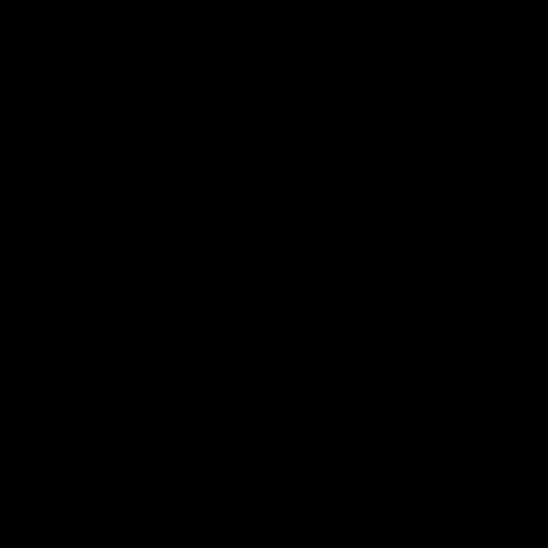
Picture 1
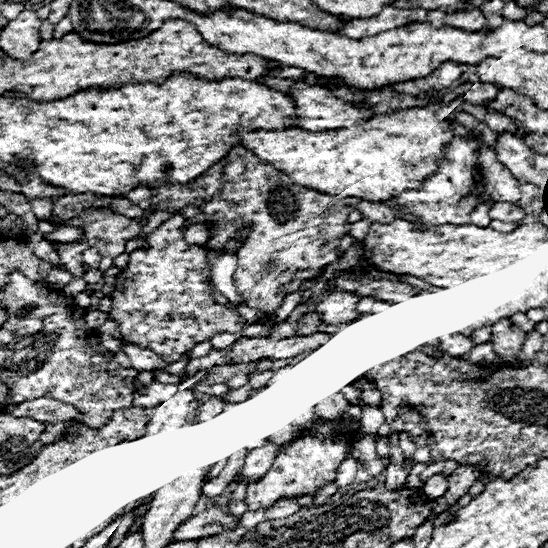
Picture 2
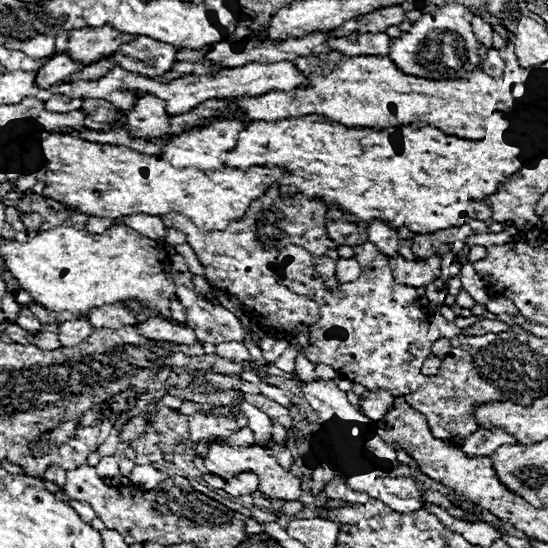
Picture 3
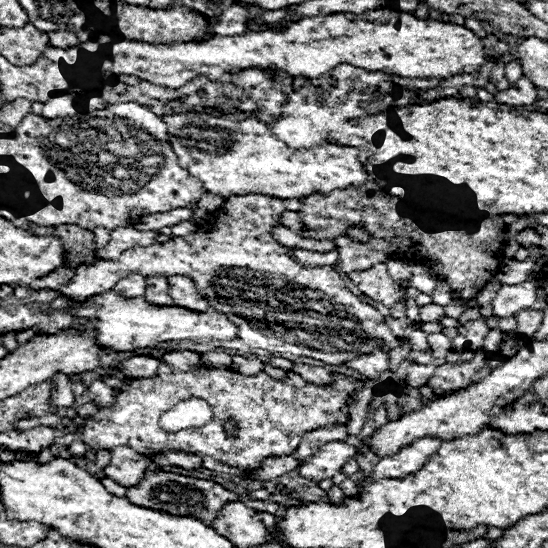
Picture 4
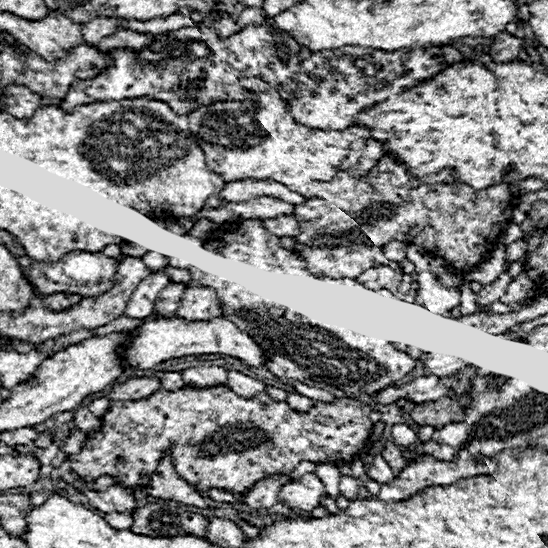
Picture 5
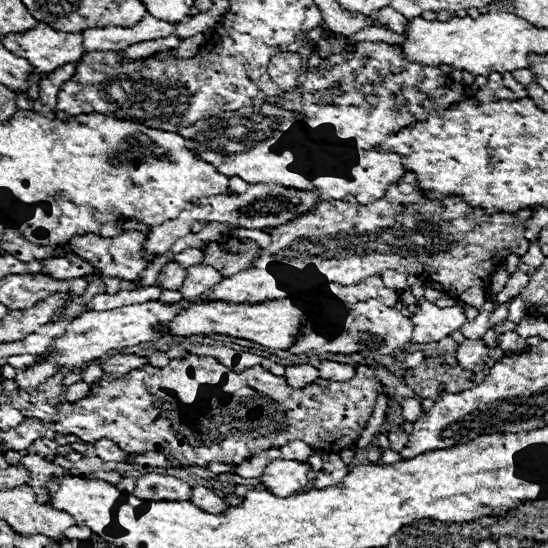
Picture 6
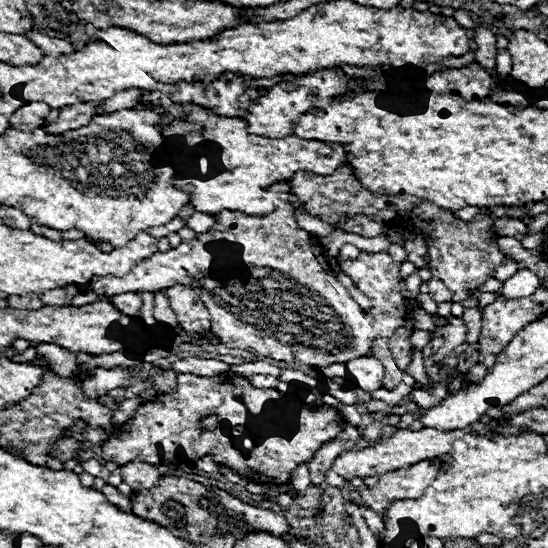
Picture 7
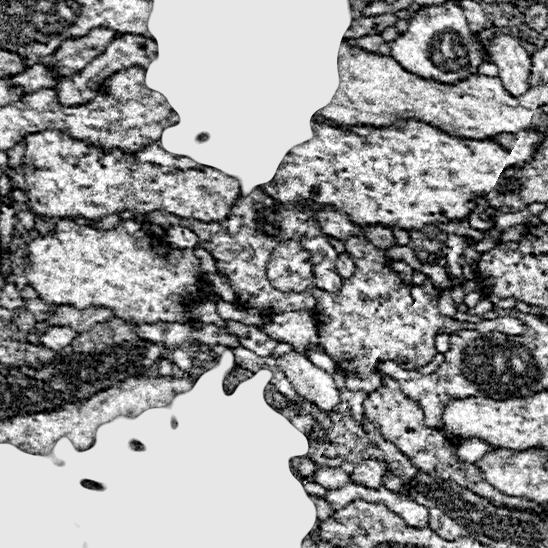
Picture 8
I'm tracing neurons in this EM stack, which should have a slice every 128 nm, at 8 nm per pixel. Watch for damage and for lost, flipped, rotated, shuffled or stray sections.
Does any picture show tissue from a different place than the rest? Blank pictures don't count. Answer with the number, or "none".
none

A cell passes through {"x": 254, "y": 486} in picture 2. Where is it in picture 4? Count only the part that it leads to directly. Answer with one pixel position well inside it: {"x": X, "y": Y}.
{"x": 273, "y": 415}

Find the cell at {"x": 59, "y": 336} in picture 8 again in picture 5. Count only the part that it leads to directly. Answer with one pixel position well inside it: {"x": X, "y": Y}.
{"x": 141, "y": 305}

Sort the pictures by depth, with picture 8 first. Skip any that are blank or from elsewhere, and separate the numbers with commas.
8, 3, 2, 7, 4, 5, 6

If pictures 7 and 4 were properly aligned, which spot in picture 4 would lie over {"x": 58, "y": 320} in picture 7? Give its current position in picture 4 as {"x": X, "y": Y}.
{"x": 50, "y": 311}

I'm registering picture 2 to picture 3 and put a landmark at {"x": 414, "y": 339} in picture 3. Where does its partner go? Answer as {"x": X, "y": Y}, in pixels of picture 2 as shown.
{"x": 131, "y": 300}

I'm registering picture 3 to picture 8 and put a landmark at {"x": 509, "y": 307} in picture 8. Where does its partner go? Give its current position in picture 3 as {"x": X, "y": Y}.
{"x": 507, "y": 305}

